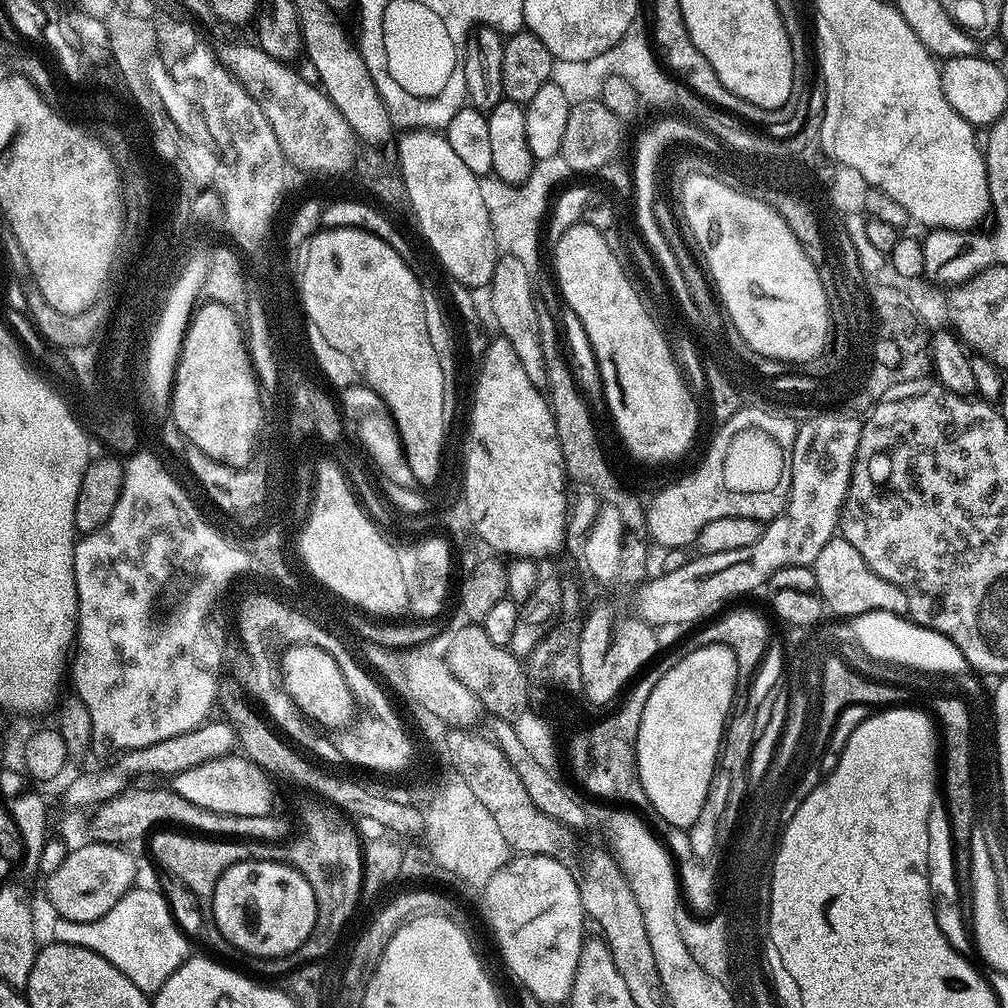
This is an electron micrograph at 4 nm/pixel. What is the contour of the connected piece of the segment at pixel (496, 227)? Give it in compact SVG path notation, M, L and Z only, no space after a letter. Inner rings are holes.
M555 156L535 161L530 178L523 184L502 182L494 174L480 177L479 189L482 202L485 203L486 212L490 217L497 249L503 255L517 258L528 272L535 273L540 262L542 225L550 202L550 196L548 198L547 195L556 184L567 175L570 176L571 172L571 168L567 166L565 160Z

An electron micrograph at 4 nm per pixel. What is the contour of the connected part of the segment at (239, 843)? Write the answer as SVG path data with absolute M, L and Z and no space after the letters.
M184 830L153 831L148 842L152 860L160 871L158 888L168 900L172 917L185 936L201 936L204 940L214 936L210 921L216 880L223 872L230 870L230 866L238 862L256 860L256 852L252 852L252 848L260 848L265 843L263 840L213 838L203 834L189 834Z

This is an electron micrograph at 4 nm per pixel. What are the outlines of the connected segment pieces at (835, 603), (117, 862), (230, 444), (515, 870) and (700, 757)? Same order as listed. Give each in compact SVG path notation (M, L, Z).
M834 538L822 546L822 554L818 554L811 570L816 576L824 607L831 615L833 612L836 616L842 616L838 618L855 618L870 611L888 611L894 615L908 616L906 594L902 594L894 582L886 582L886 578L874 574L874 570L866 566L866 558L862 558L862 554L858 554L858 550L842 538Z
M89 841L78 848L73 847L63 859L62 864L55 871L47 873L45 877L44 892L46 900L59 919L66 921L82 922L94 921L104 916L115 906L121 897L133 887L136 876L136 864L127 853L128 850L114 844Z
M215 302L201 303L193 312L176 367L170 420L211 460L241 468L250 462L254 449L252 432L256 432L256 420L260 420L256 400L262 388L249 356L245 329L240 329L232 312L229 305Z
M536 853L534 855L515 855L511 857L507 863L503 864L498 871L495 872L480 890L482 898L480 904L482 906L482 914L485 922L488 924L497 946L500 948L500 954L508 966L509 970L516 976L517 980L529 991L528 994L540 1003L556 1004L562 1000L567 1001L572 993L573 978L577 970L578 958L581 956L581 946L584 941L584 924L586 925L586 917L584 908L581 906L581 895L578 894L577 883L574 882L573 875L560 862L552 856Z
M725 644L704 646L678 660L677 665L660 679L658 686L650 690L650 698L646 698L642 722L634 728L634 755L646 798L650 798L654 810L658 810L658 814L662 814L670 826L688 829L694 822L696 812L702 810L702 802L706 802L724 739L725 725L734 707L737 674L738 662L732 648L727 648Z

